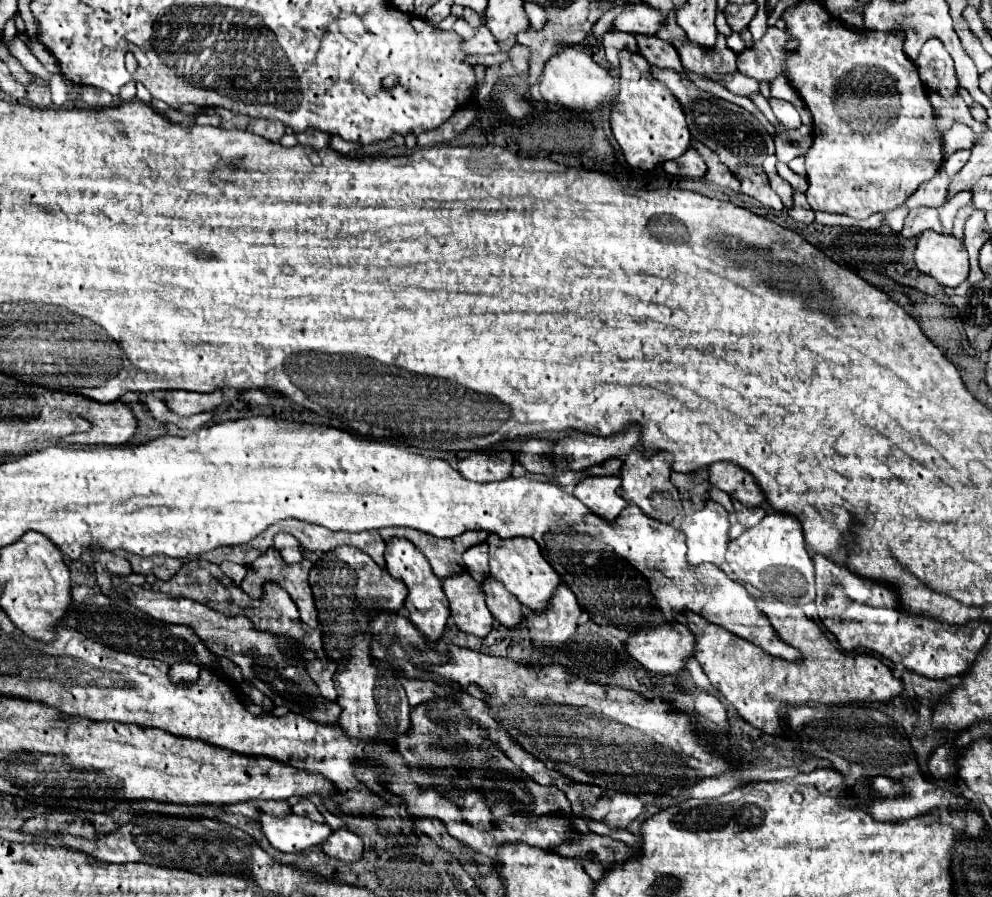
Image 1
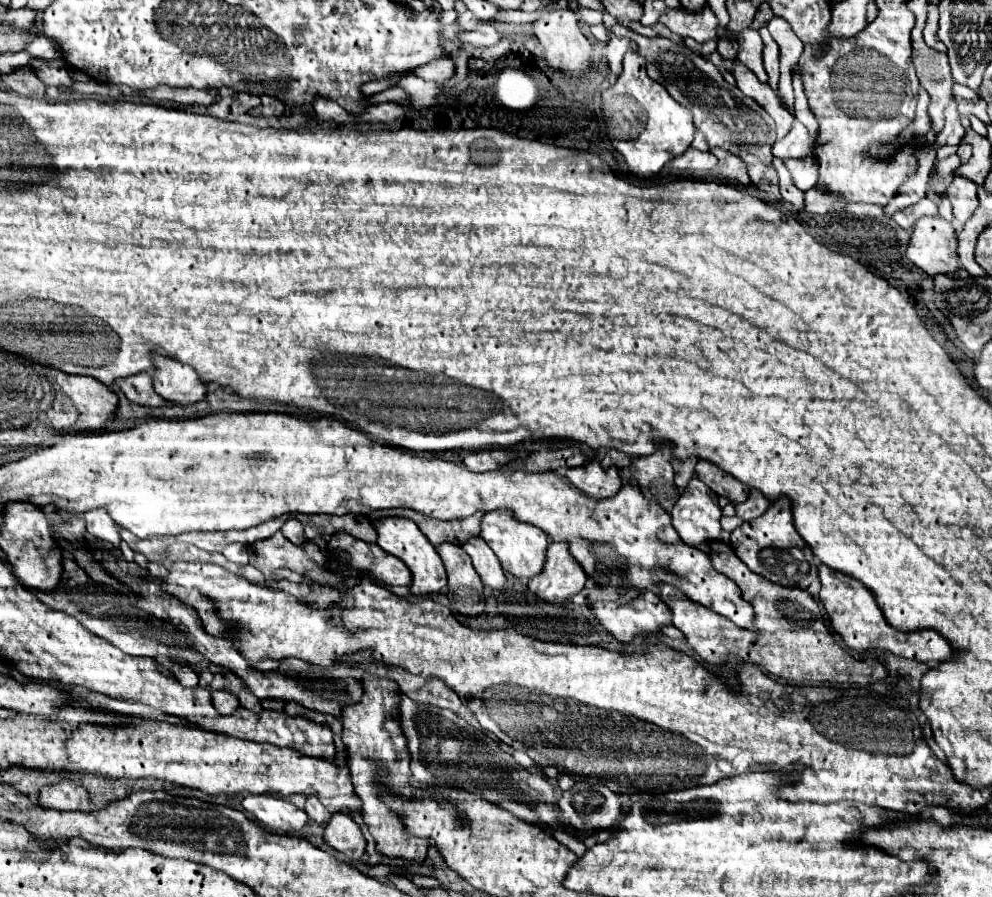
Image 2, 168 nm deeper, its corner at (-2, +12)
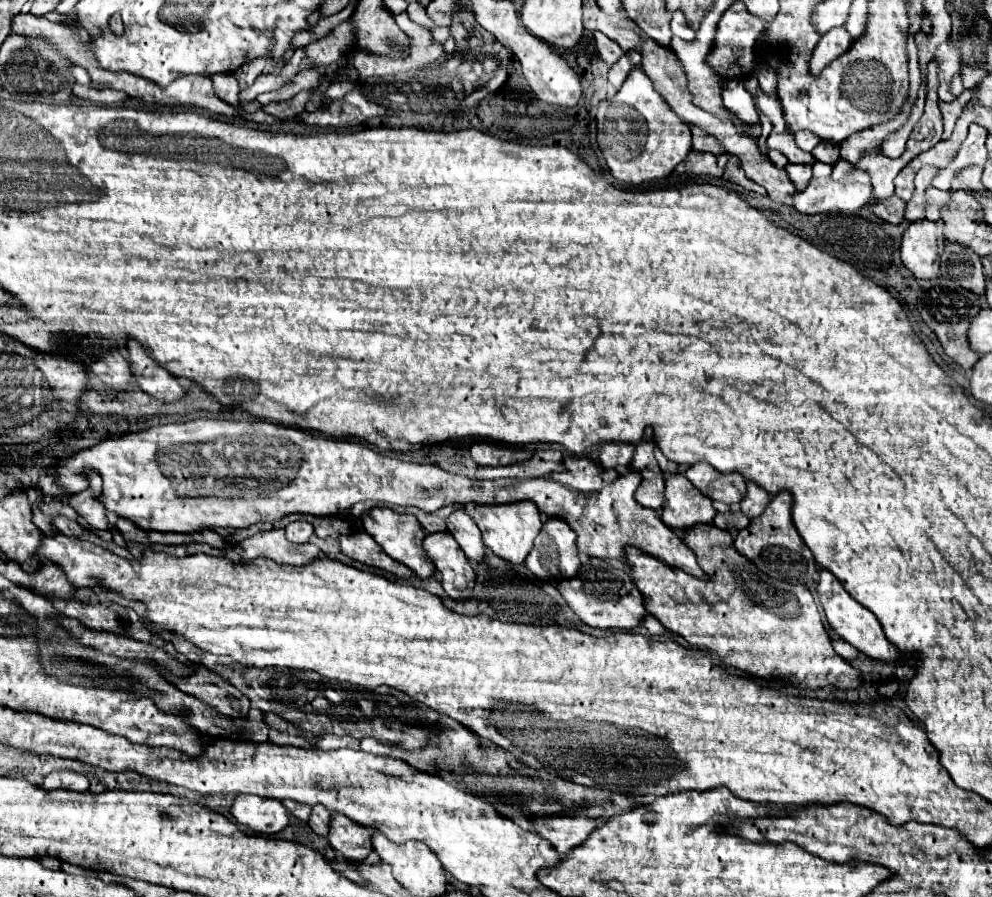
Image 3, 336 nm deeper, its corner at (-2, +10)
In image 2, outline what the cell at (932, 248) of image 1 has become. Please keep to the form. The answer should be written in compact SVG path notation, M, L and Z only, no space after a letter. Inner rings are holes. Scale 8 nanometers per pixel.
M939 216L919 218L907 246L907 260L929 276L953 274L959 268L955 228Z

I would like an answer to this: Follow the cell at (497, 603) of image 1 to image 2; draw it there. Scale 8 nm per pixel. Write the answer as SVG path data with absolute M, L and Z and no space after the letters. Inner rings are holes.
M473 536L473 540L467 540L463 544L463 550L471 556L473 566L485 586L495 588L495 590L501 590L507 586L507 578L505 578L505 572L499 564L497 556L485 544L485 540L481 540L481 536Z

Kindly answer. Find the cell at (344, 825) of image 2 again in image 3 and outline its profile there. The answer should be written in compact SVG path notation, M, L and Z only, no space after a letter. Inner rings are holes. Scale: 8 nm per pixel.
M343 814L331 816L331 828L329 828L329 844L335 852L343 854L347 860L365 860L371 846L371 830L353 822L351 818Z

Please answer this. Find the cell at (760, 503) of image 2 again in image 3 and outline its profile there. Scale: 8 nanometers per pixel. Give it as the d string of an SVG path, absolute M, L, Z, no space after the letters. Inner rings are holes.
M747 482L747 496L741 500L741 512L749 520L753 520L767 508L767 504L769 504L769 494L763 488L759 488L757 484Z

